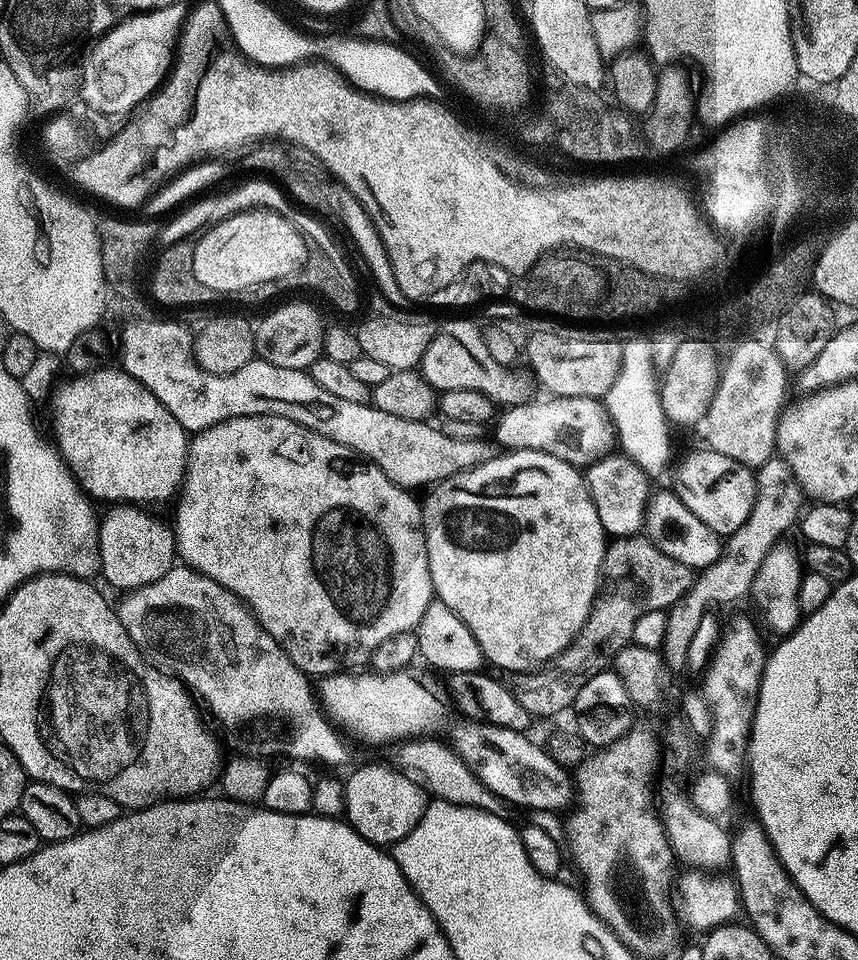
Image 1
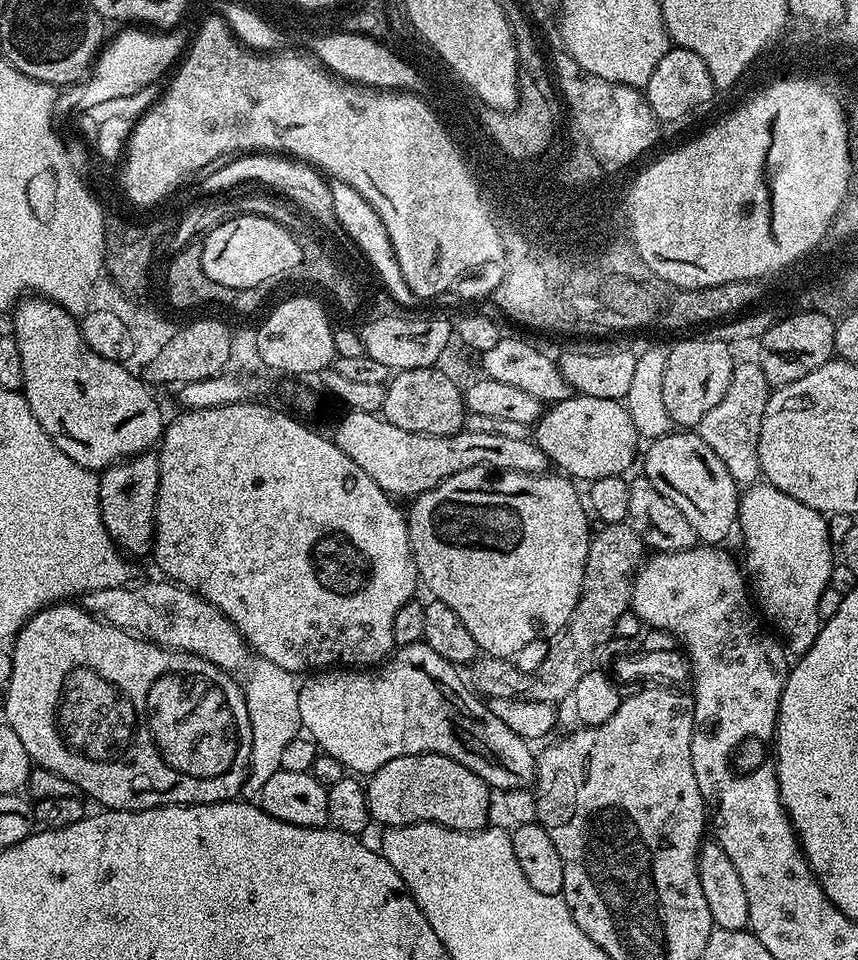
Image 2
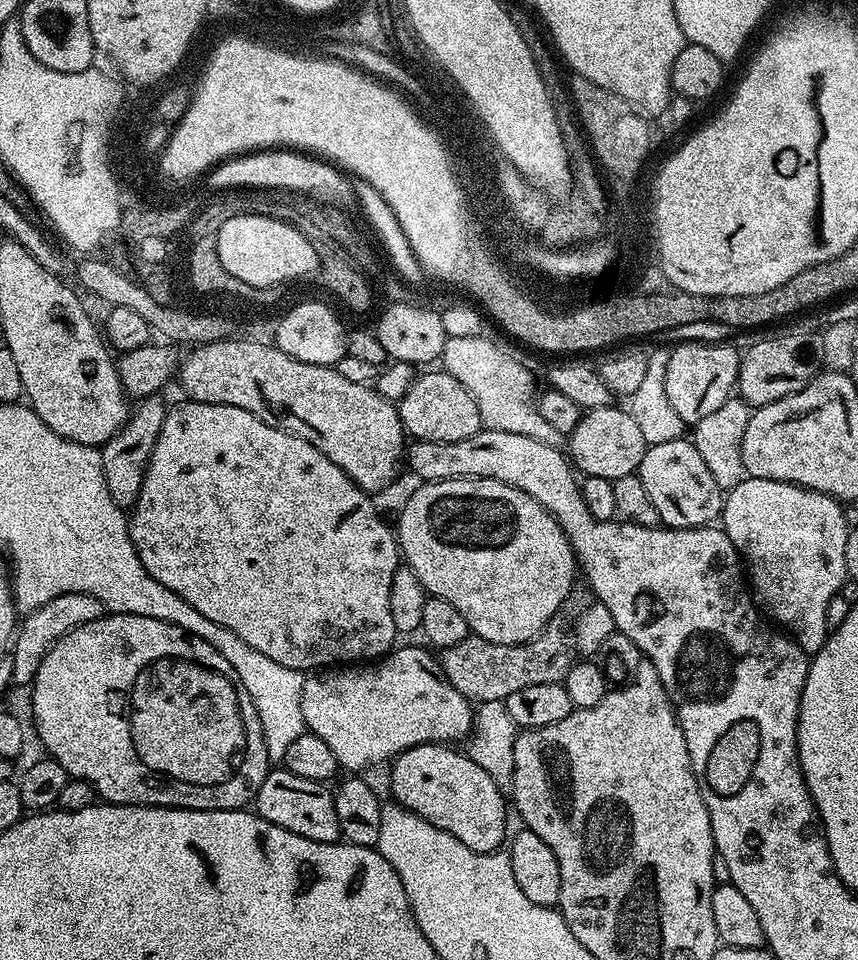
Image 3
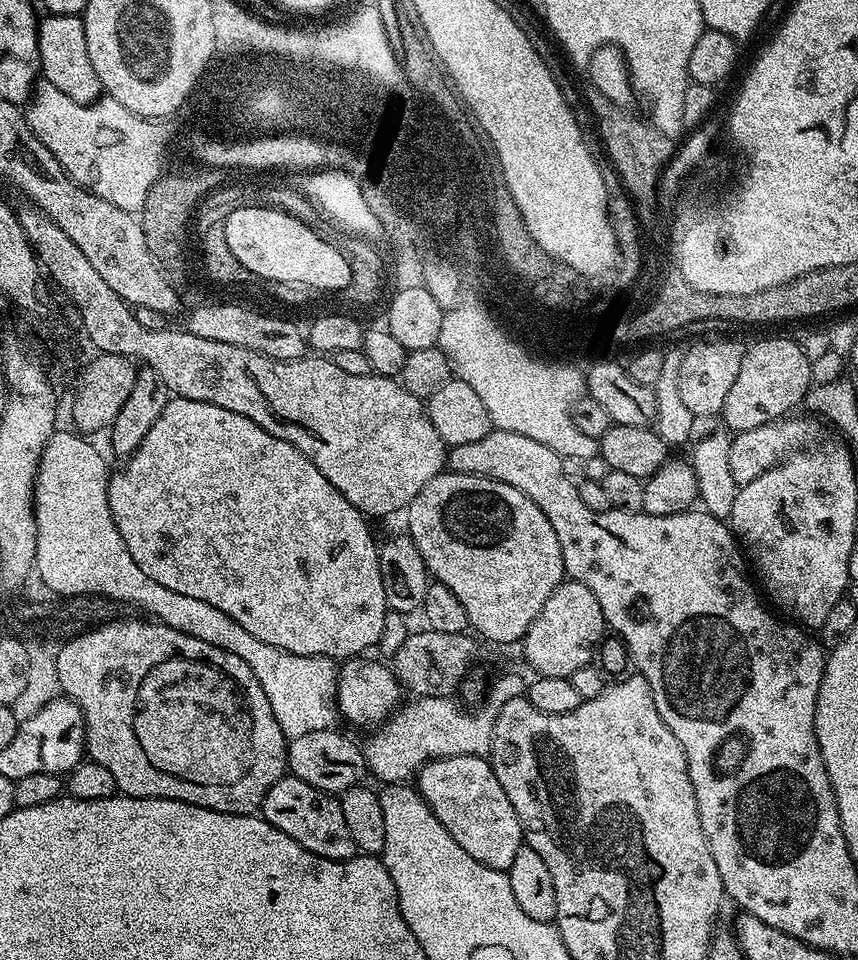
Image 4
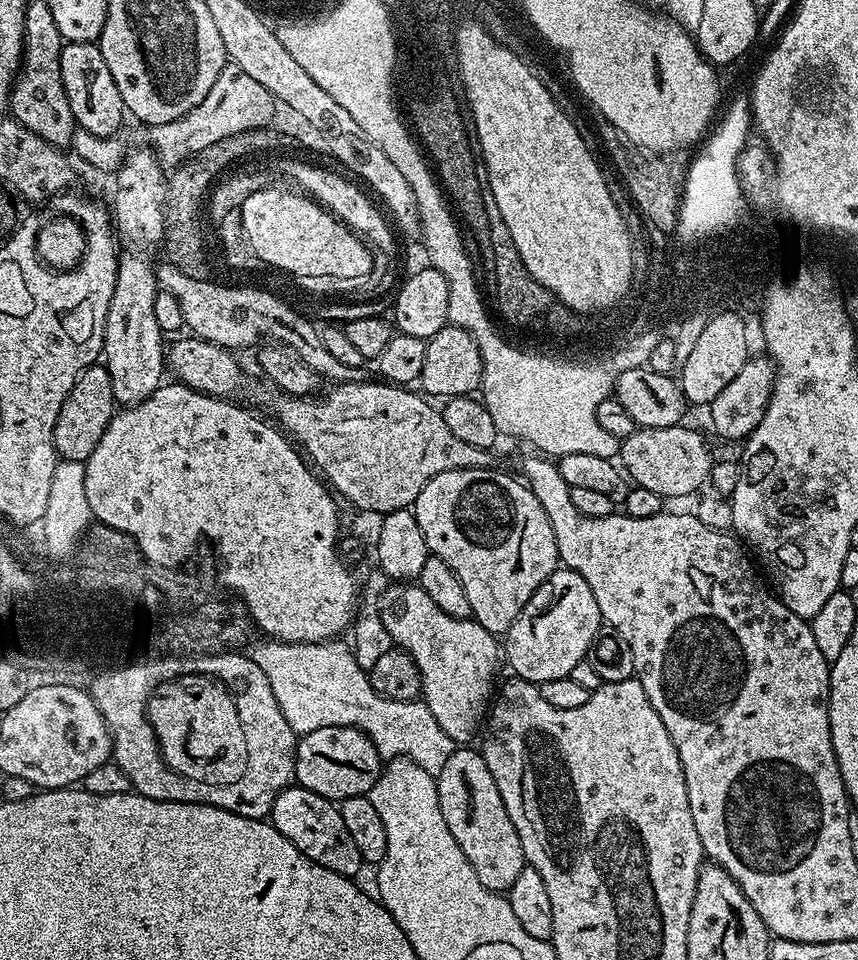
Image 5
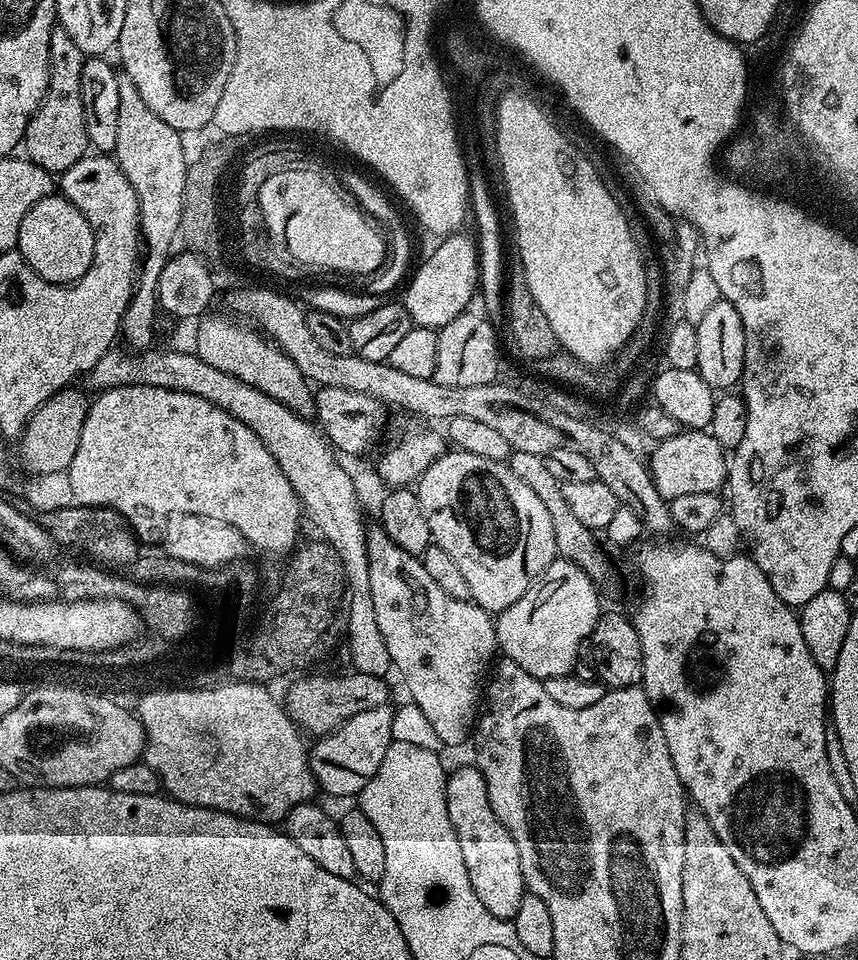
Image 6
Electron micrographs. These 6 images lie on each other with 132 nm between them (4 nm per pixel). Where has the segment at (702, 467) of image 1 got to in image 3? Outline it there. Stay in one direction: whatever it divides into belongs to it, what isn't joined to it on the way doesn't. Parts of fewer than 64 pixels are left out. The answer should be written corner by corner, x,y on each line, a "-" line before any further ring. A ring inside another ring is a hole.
681,438
645,447
638,475
654,510
658,510
661,525
702,528
721,519
725,493
718,482
714,482
714,474
710,474
706,461
702,459
702,454
698,454
691,439

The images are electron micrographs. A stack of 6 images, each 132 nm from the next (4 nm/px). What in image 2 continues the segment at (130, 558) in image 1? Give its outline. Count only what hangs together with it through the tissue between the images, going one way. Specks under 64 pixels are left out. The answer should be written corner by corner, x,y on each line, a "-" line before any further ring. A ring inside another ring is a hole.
155,451
139,452
127,460
117,460
99,473
98,502
102,522
121,552
129,557
147,557
152,551
152,538
156,534
156,499
160,481
160,458

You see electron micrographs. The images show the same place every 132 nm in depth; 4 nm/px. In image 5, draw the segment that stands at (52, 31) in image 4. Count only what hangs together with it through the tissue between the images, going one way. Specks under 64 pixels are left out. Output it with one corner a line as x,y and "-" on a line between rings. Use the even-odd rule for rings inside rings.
65,43
60,61
62,62
62,86
66,86
66,98
70,98
70,110
74,110
77,129
94,134
103,140
115,137
116,131
123,126
124,120
126,121
126,109
122,102
122,94
118,94
118,86
106,66
106,58
102,58
99,43

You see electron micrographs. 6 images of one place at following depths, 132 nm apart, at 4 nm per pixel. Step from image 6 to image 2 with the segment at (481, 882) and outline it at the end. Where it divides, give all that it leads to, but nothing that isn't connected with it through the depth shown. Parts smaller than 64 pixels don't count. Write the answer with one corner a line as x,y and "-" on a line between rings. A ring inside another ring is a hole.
423,752
417,756
403,756
386,762
377,772
371,773
366,780
368,793
368,815
373,821
384,824
385,829
401,828
407,824
441,824
459,832
478,832
489,827
488,811
494,799
493,789
474,770
466,770
462,762
446,758
442,754

